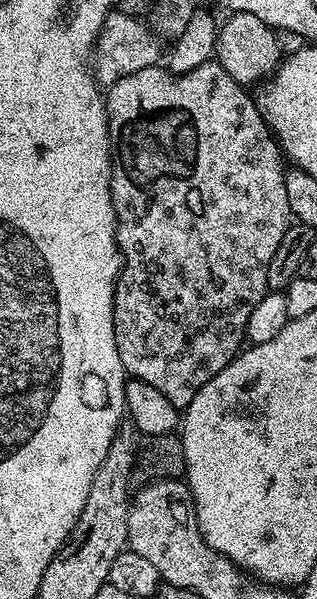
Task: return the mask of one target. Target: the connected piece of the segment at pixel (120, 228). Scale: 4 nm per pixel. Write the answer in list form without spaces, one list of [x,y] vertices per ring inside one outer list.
[[[212,61],[210,63],[197,65],[197,69],[193,69],[184,75],[172,75],[170,71],[159,65],[146,67],[137,73],[133,73],[129,77],[121,77],[121,81],[110,84],[109,90],[105,95],[107,105],[107,128],[109,129],[109,137],[111,138],[111,200],[113,201],[113,209],[115,210],[115,242],[119,245],[119,253],[121,256],[119,277],[115,280],[115,340],[117,341],[117,353],[121,357],[121,365],[123,366],[124,372],[126,372],[130,378],[139,379],[143,383],[153,385],[153,389],[161,389],[161,393],[165,393],[165,397],[169,397],[169,401],[173,406],[180,409],[186,409],[193,401],[193,397],[197,397],[197,393],[200,389],[202,389],[210,379],[217,377],[217,373],[221,373],[221,369],[225,369],[225,365],[232,363],[236,355],[239,354],[241,350],[241,344],[239,344],[239,342],[244,342],[249,313],[253,313],[253,309],[257,309],[257,305],[269,291],[267,286],[269,261],[273,261],[273,253],[277,253],[277,245],[281,245],[281,237],[285,237],[288,227],[290,227],[293,222],[293,216],[289,209],[289,193],[285,193],[284,152],[281,150],[280,144],[277,142],[271,128],[268,127],[267,123],[261,117],[261,113],[255,104],[255,99],[252,98],[252,96],[247,96],[247,91],[248,88],[244,86],[244,84],[233,81],[233,77],[229,77],[229,73],[225,73],[225,69],[218,61]]]

